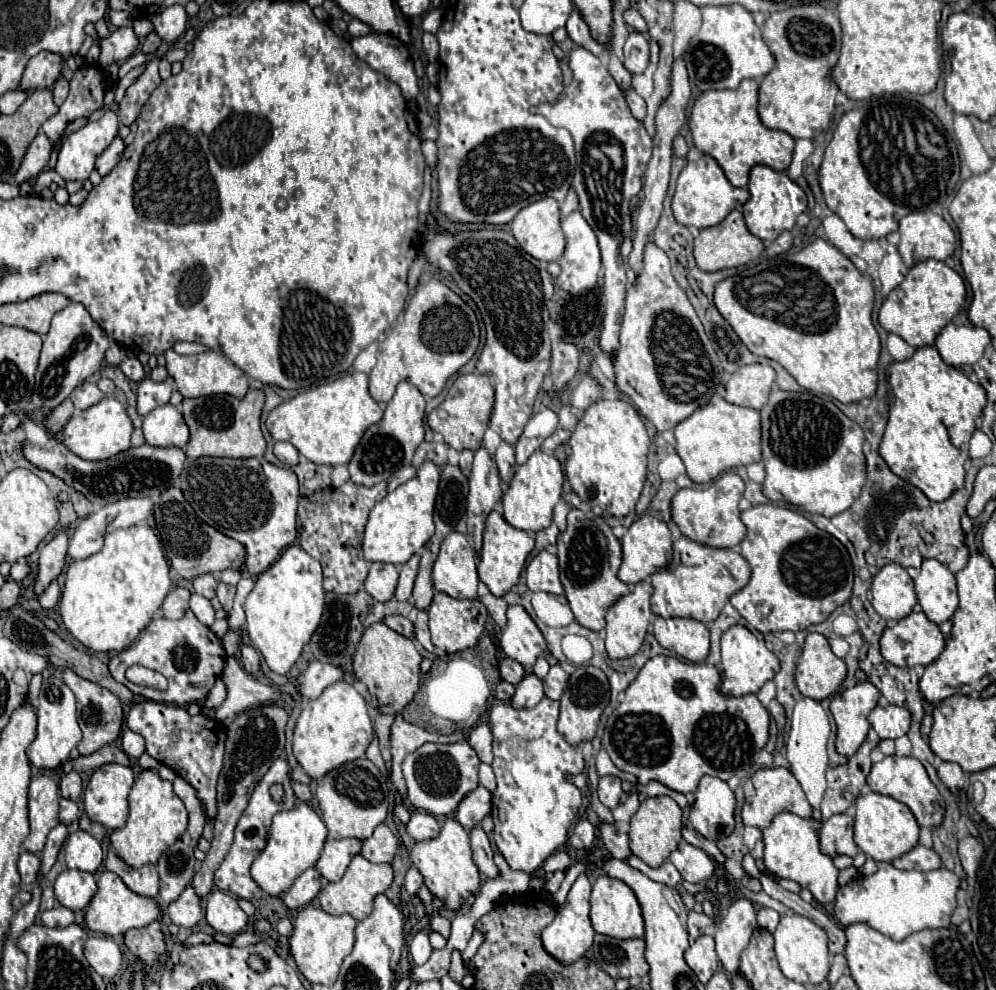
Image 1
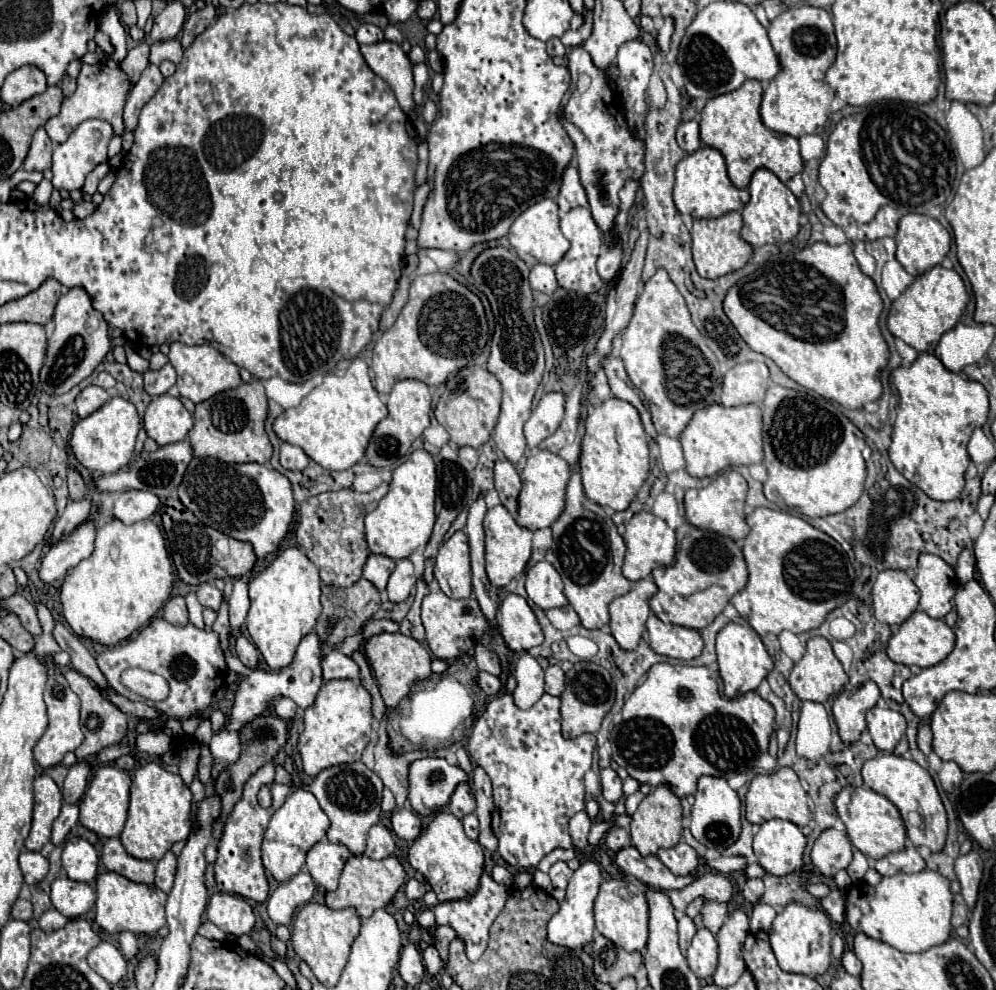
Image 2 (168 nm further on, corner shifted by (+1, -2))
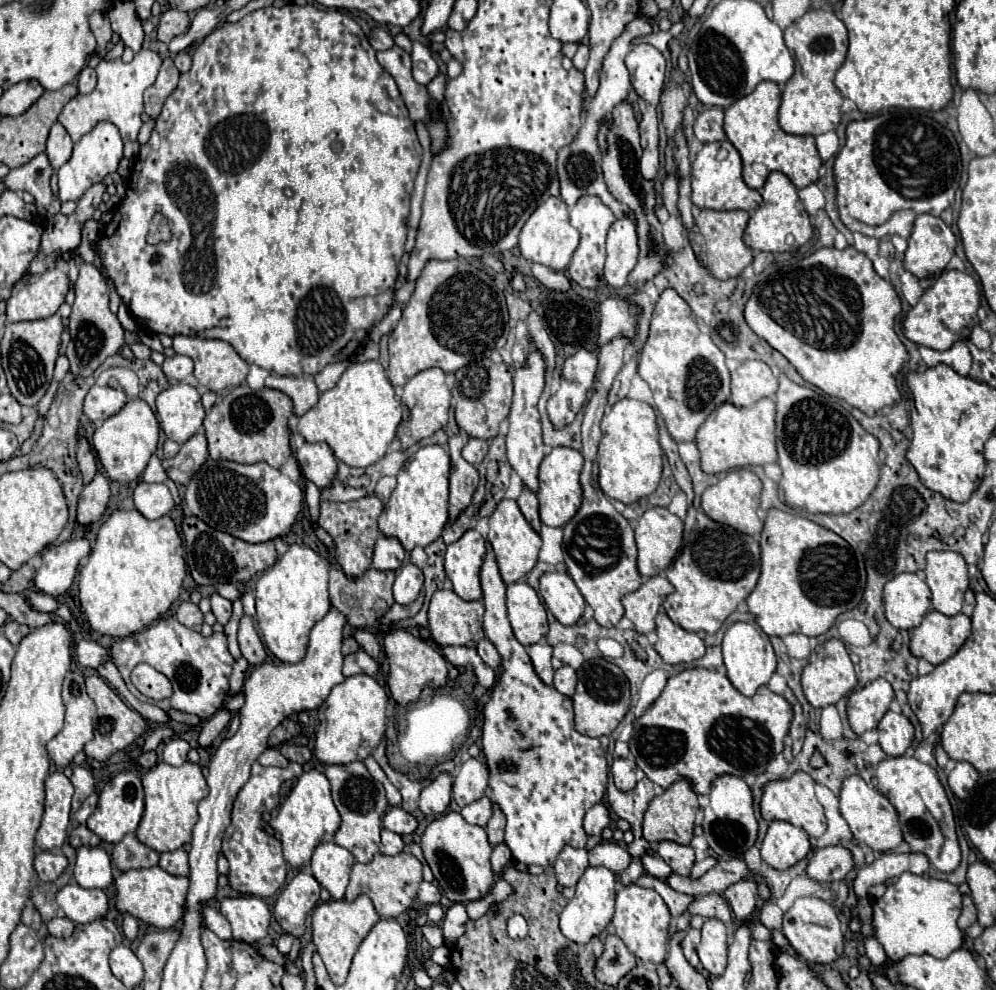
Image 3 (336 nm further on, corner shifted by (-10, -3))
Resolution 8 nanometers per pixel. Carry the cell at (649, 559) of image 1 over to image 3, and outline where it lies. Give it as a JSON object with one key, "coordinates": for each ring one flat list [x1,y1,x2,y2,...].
{"coordinates":[[666,507,648,509,636,525,637,567,642,577,660,575,678,555,684,523]]}

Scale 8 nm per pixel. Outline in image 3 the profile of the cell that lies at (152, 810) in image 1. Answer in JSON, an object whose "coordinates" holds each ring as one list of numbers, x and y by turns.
{"coordinates":[[190,761,180,767,158,763,142,777,142,785,146,793,146,809,136,831,138,839,158,853,176,851,182,845,190,843,192,829,198,821,198,803,208,795,208,785,202,775,202,767]]}

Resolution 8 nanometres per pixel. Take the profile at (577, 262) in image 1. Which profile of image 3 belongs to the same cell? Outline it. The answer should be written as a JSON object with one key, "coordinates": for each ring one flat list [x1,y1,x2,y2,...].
{"coordinates":[[584,195,578,199,578,203,570,209,570,223,578,229,580,233,580,245,574,251,572,259,570,259,570,267,568,267,568,277,578,283,580,287,588,287,588,289,596,289,596,287,604,287,604,279,602,279,602,267,604,267,604,241,606,241,606,231,610,229,610,225,616,221,614,213,610,211,610,207,606,207,600,197,596,195]]}

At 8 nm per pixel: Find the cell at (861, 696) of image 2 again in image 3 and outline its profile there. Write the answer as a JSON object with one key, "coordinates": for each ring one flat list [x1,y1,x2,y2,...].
{"coordinates":[[876,679,862,689,856,689,848,697,848,721,856,735,876,729,890,701,894,699,894,689,886,679]]}

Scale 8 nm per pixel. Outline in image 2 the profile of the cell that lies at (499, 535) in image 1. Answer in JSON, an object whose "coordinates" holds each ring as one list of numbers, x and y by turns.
{"coordinates":[[499,504,491,508,483,520,485,528,485,560,487,560,487,578,491,586,505,588,513,578,523,574,529,558,531,558,531,538,533,532,527,528,521,528,513,516]]}

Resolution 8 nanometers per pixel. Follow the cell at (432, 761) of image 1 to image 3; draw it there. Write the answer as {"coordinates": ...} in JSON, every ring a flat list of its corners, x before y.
{"coordinates":[[442,773,438,775,438,779,426,787,420,795,420,811,428,817,438,817,442,815,446,809,448,809,448,803,450,803,450,791,452,791,452,775,448,773]]}

